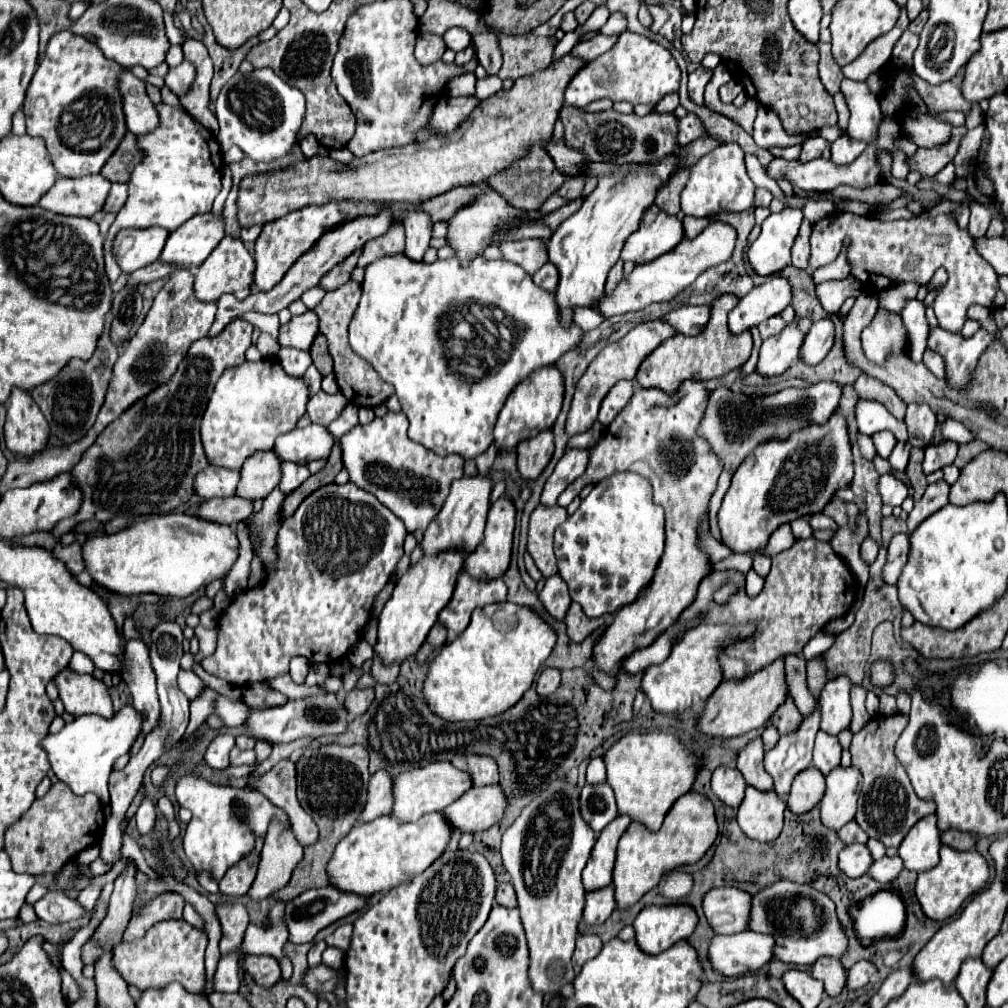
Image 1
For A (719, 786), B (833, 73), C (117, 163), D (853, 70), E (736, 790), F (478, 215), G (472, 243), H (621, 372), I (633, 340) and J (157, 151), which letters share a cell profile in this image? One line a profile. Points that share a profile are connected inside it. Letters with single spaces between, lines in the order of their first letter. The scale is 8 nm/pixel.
A E
B
C
D
F G
H I
J

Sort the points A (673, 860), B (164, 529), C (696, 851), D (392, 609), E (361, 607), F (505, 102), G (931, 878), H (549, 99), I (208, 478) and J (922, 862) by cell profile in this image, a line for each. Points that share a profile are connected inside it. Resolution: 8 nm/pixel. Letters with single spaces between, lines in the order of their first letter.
A C
B
D
E
F H
G
I
J

